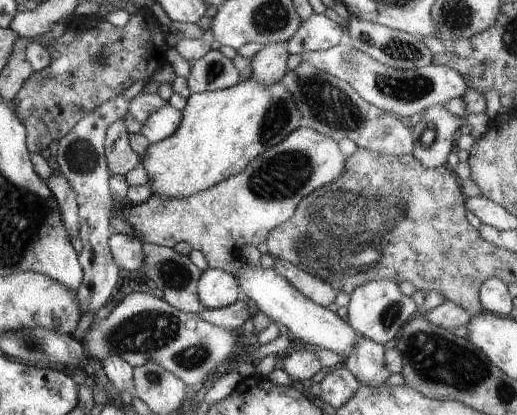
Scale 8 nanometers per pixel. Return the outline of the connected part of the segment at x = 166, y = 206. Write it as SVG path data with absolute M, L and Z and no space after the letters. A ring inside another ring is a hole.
M301 126L294 129L285 139L282 139L277 145L270 147L267 151L264 151L259 157L252 159L249 165L245 167L243 171L240 171L237 175L231 176L229 179L216 183L213 187L205 190L201 193L189 196L188 198L169 199L165 196L158 196L157 194L151 194L147 201L140 205L127 202L121 209L120 213L123 219L131 225L135 238L137 238L142 244L157 244L158 246L165 246L168 248L174 248L179 242L189 242L193 250L199 251L205 257L207 265L211 268L217 268L218 270L226 271L227 273L236 275L238 270L237 263L231 262L231 259L237 259L240 257L240 252L245 244L265 244L268 233L274 230L275 227L285 223L295 213L297 204L305 197L307 197L312 191L323 187L325 184L335 181L346 170L346 159L339 151L339 146L334 139L331 139L323 134L320 134L314 129Z

